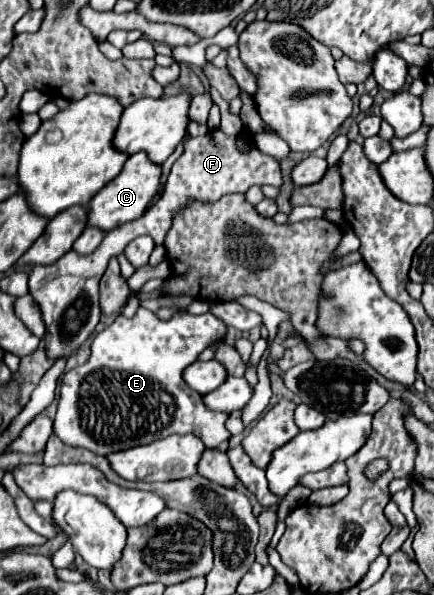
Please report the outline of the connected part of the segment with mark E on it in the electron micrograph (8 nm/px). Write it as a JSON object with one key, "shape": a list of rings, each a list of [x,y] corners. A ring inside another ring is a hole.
{"shape":[[[139,307],[131,319],[125,315],[117,315],[117,319],[93,339],[89,361],[63,375],[61,399],[53,421],[53,431],[63,443],[73,447],[85,447],[97,455],[109,455],[137,445],[147,445],[171,433],[179,433],[179,435],[195,433],[203,439],[203,443],[209,449],[219,447],[229,437],[225,427],[227,413],[207,411],[207,407],[201,401],[201,395],[217,389],[227,379],[227,371],[217,361],[195,361],[195,359],[213,341],[223,337],[225,337],[225,325],[221,319],[217,319],[211,313],[191,315],[187,311],[177,311],[171,319],[163,321],[153,311]]]}

